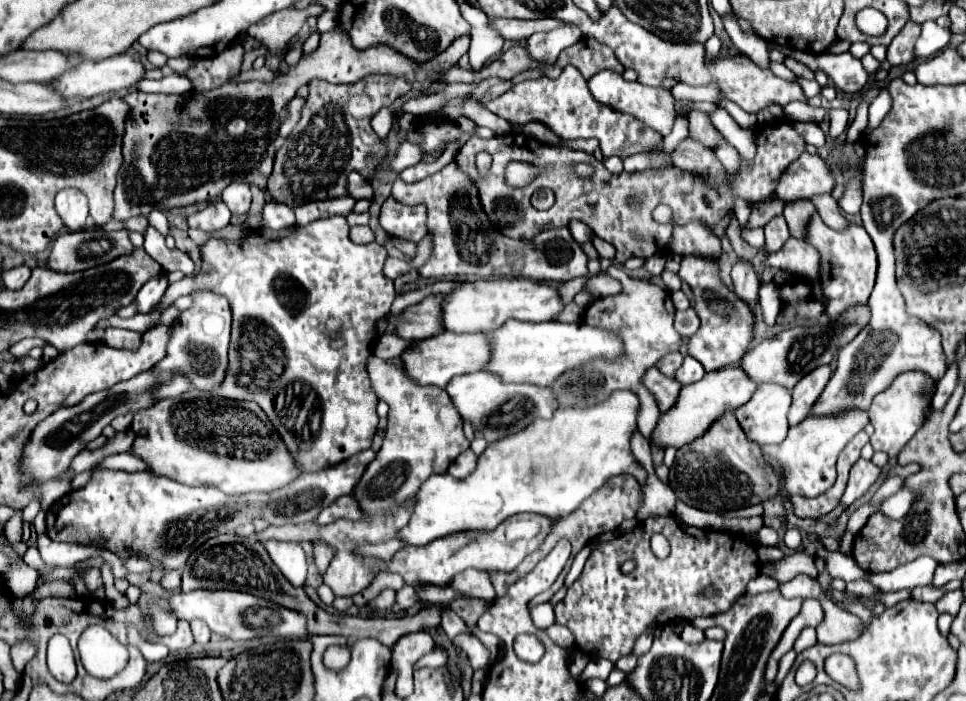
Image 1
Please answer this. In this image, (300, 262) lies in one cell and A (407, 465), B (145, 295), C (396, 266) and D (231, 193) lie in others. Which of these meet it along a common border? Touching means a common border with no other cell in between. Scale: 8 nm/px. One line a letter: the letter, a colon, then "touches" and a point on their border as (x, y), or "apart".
A: touches (370, 379)
B: touches (163, 295)
C: touches (383, 273)
D: apart

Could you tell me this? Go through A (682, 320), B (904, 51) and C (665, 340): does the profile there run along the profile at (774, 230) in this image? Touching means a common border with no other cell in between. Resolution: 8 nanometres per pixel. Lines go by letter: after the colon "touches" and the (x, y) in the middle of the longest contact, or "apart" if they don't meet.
A: apart
B: apart
C: apart

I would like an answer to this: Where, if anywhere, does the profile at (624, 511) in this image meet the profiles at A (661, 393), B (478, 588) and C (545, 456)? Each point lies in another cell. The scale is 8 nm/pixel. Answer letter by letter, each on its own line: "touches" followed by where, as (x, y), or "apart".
A: apart
B: touches (489, 578)
C: touches (599, 490)

